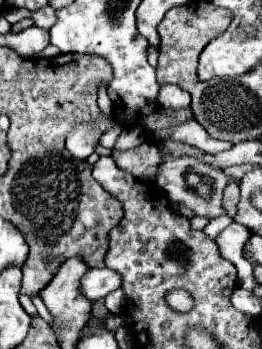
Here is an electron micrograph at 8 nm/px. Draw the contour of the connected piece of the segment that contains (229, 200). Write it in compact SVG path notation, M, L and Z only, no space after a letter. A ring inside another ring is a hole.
M228 183L228 187L224 189L224 209L228 211L228 215L234 219L236 211L238 211L238 201L240 201L240 190L236 183Z

